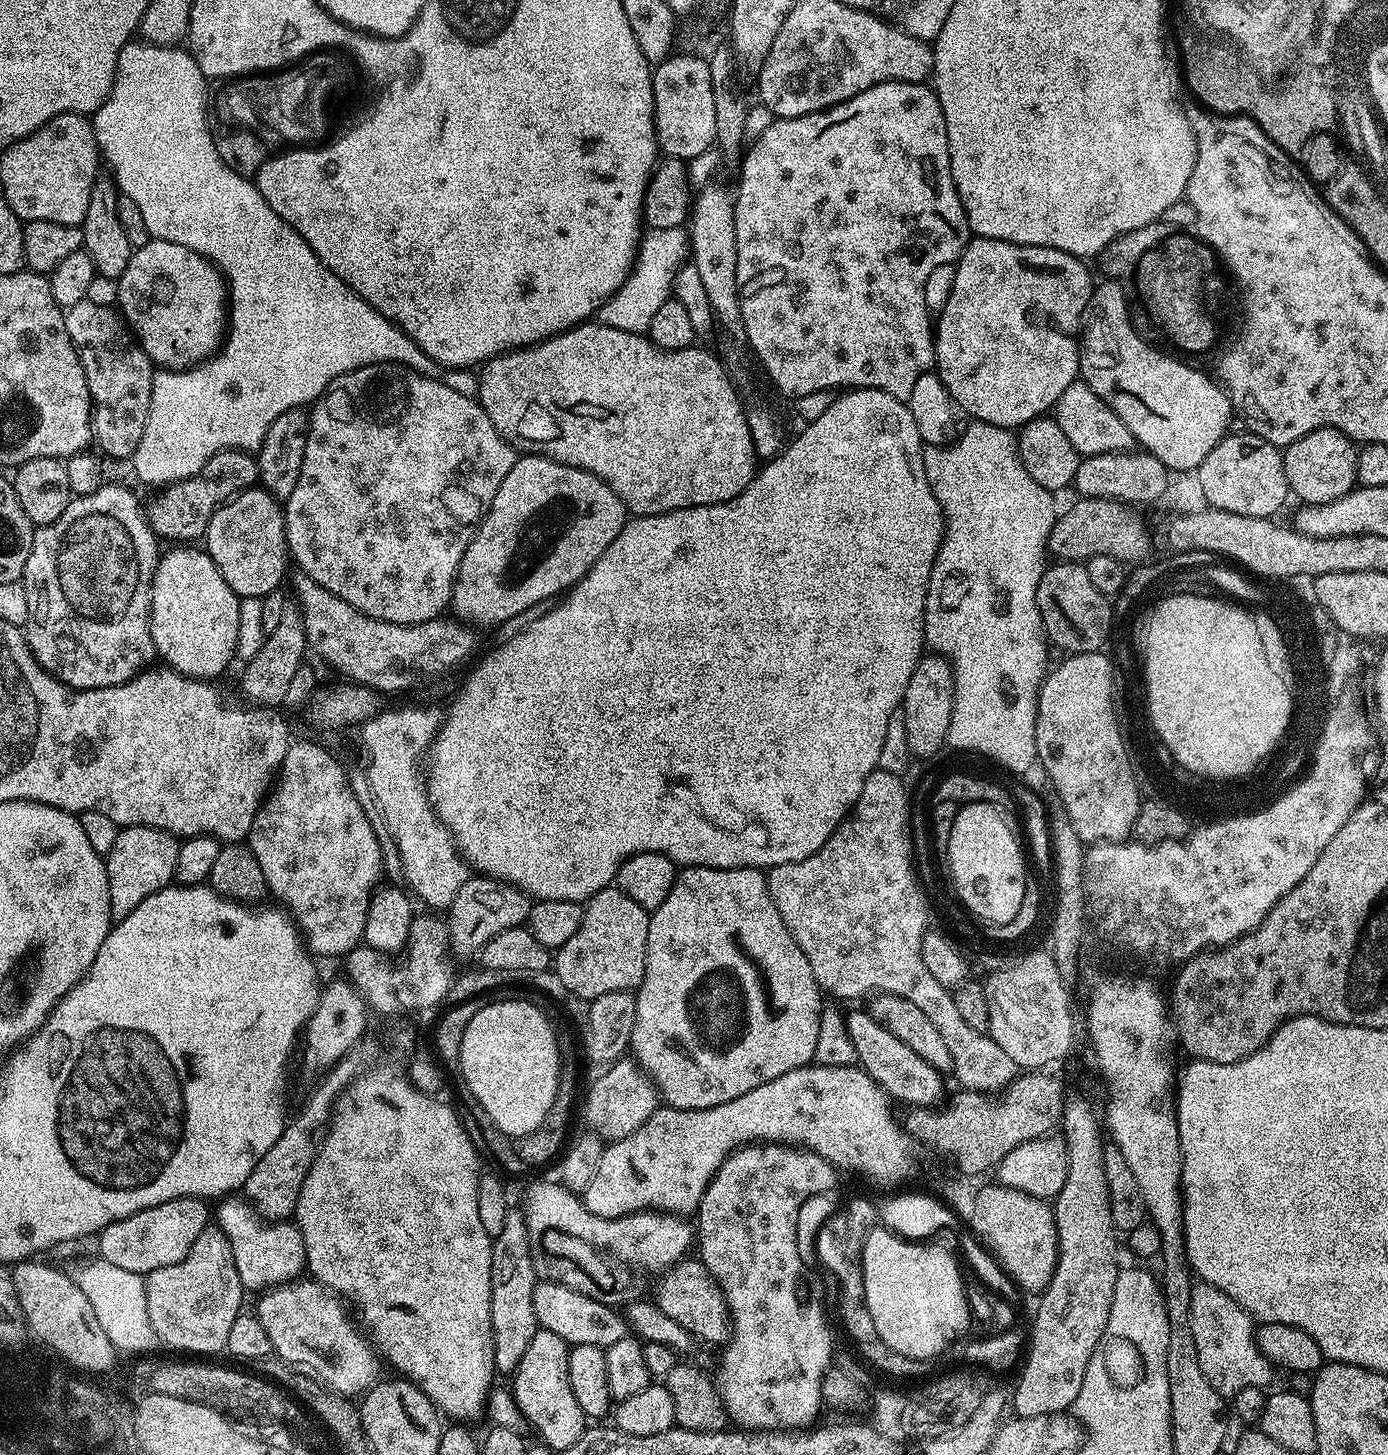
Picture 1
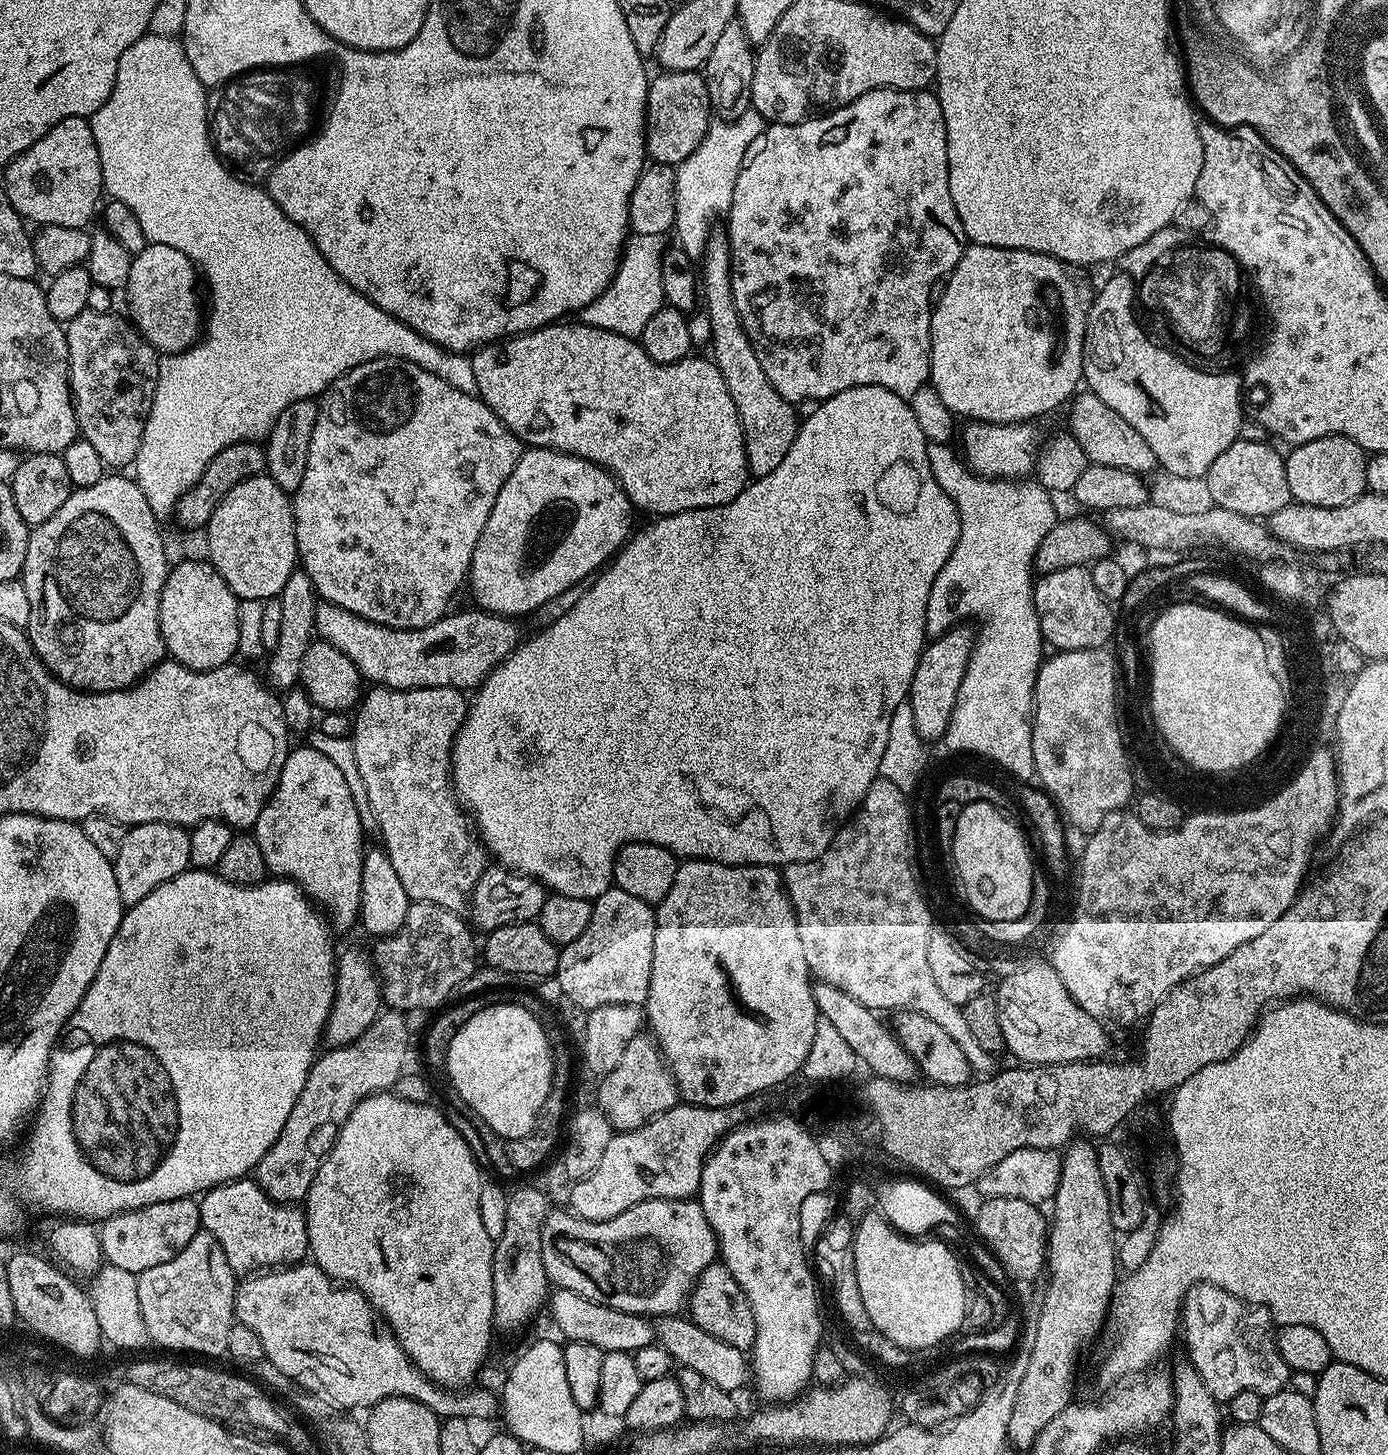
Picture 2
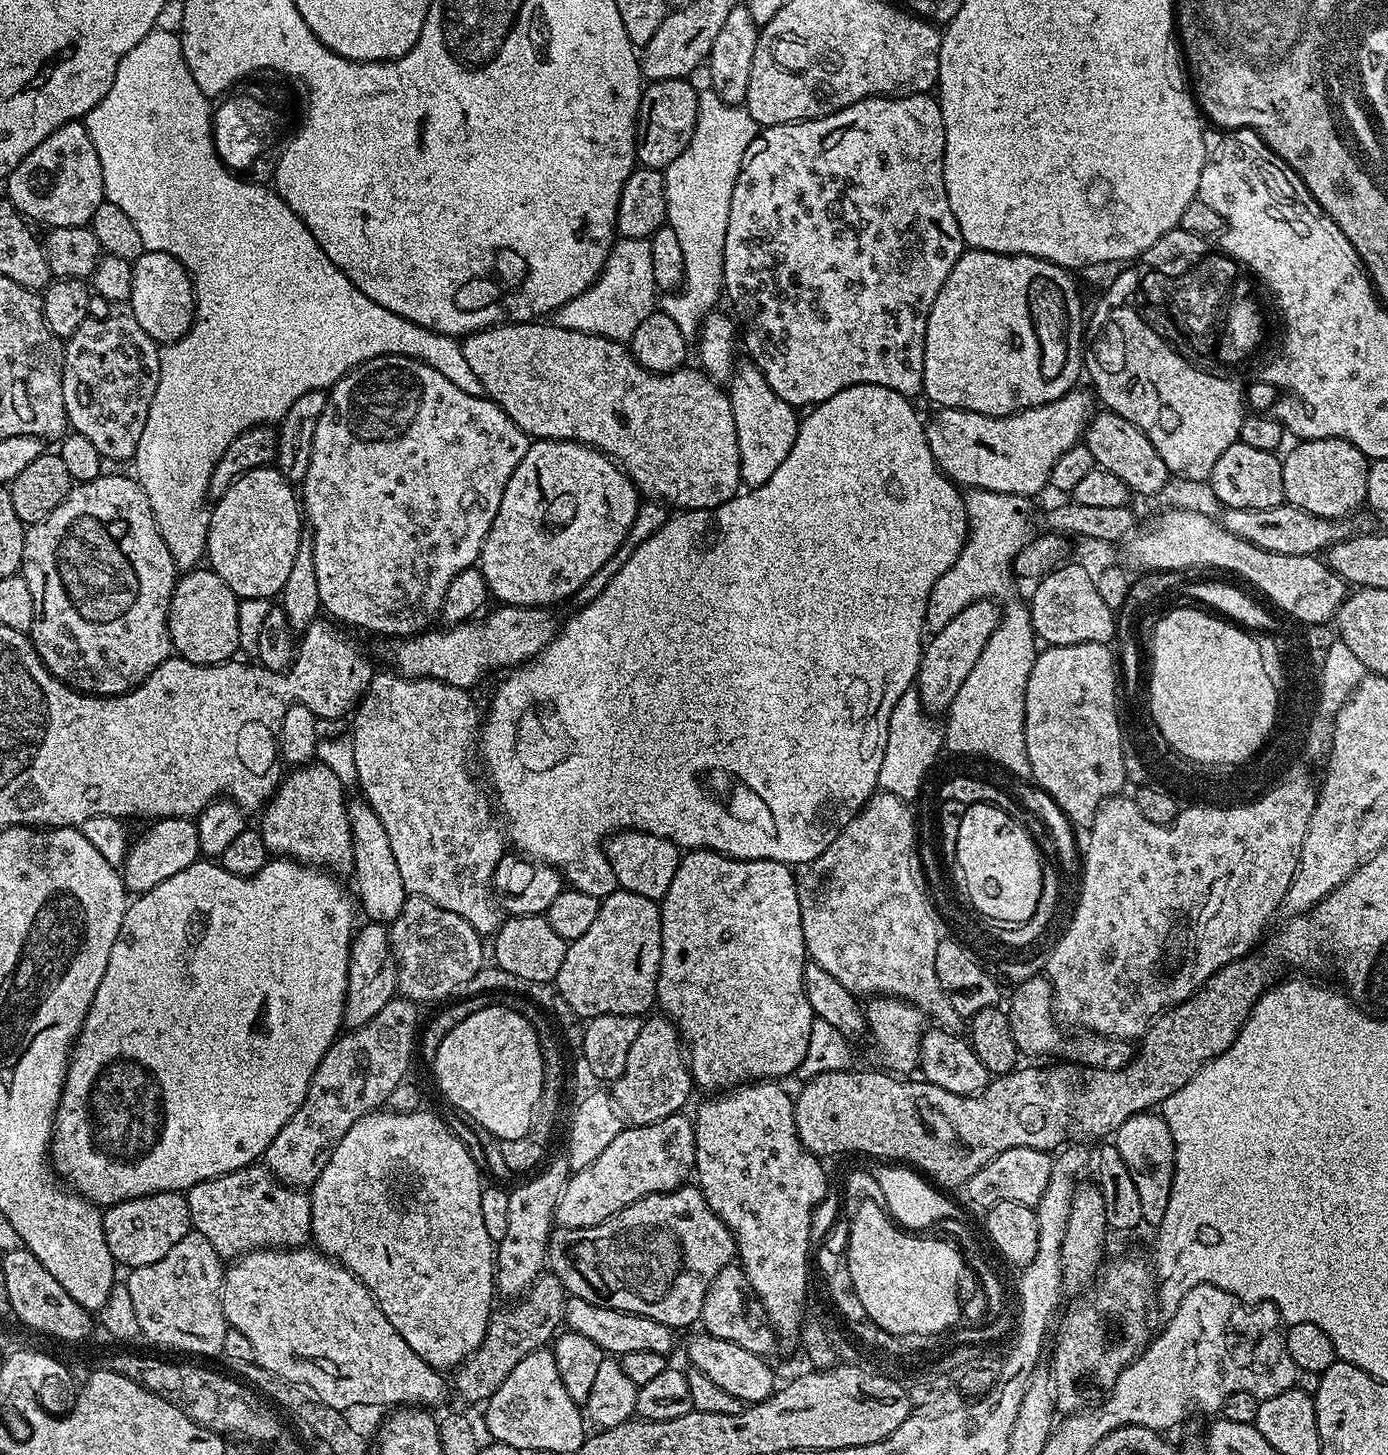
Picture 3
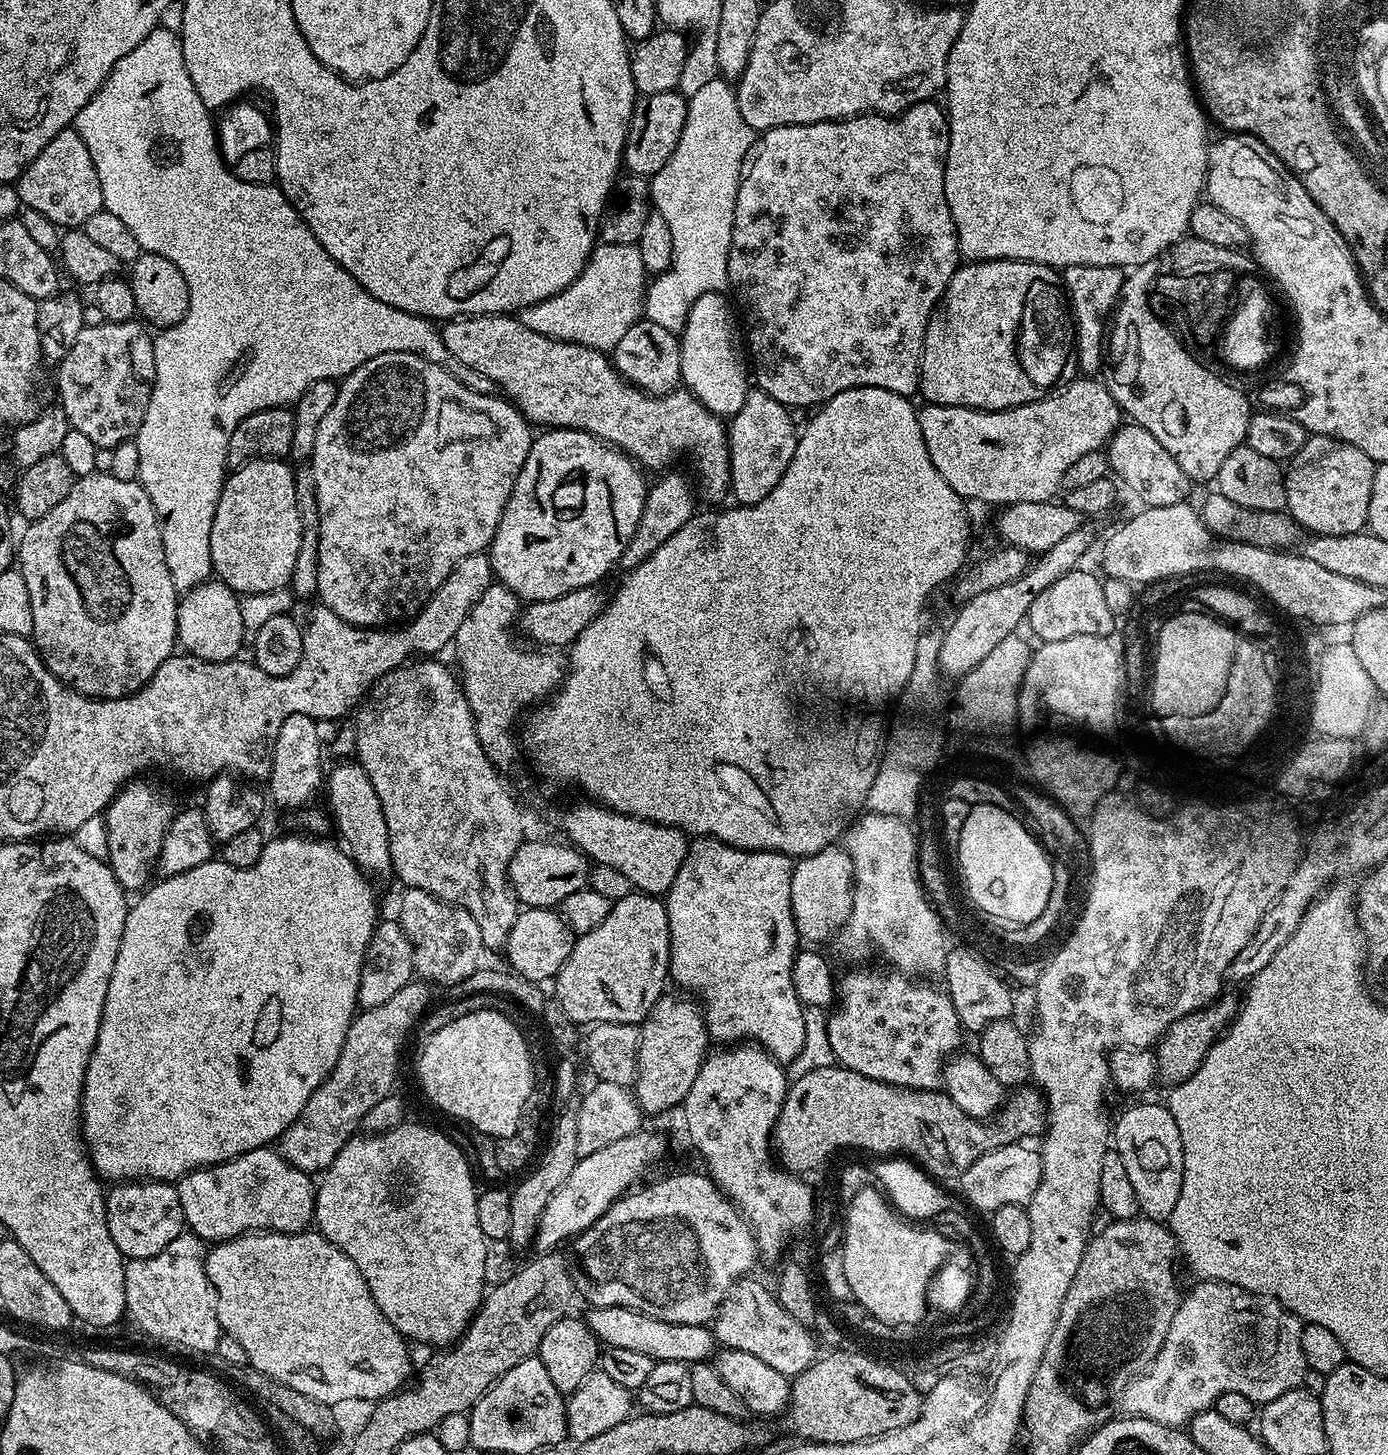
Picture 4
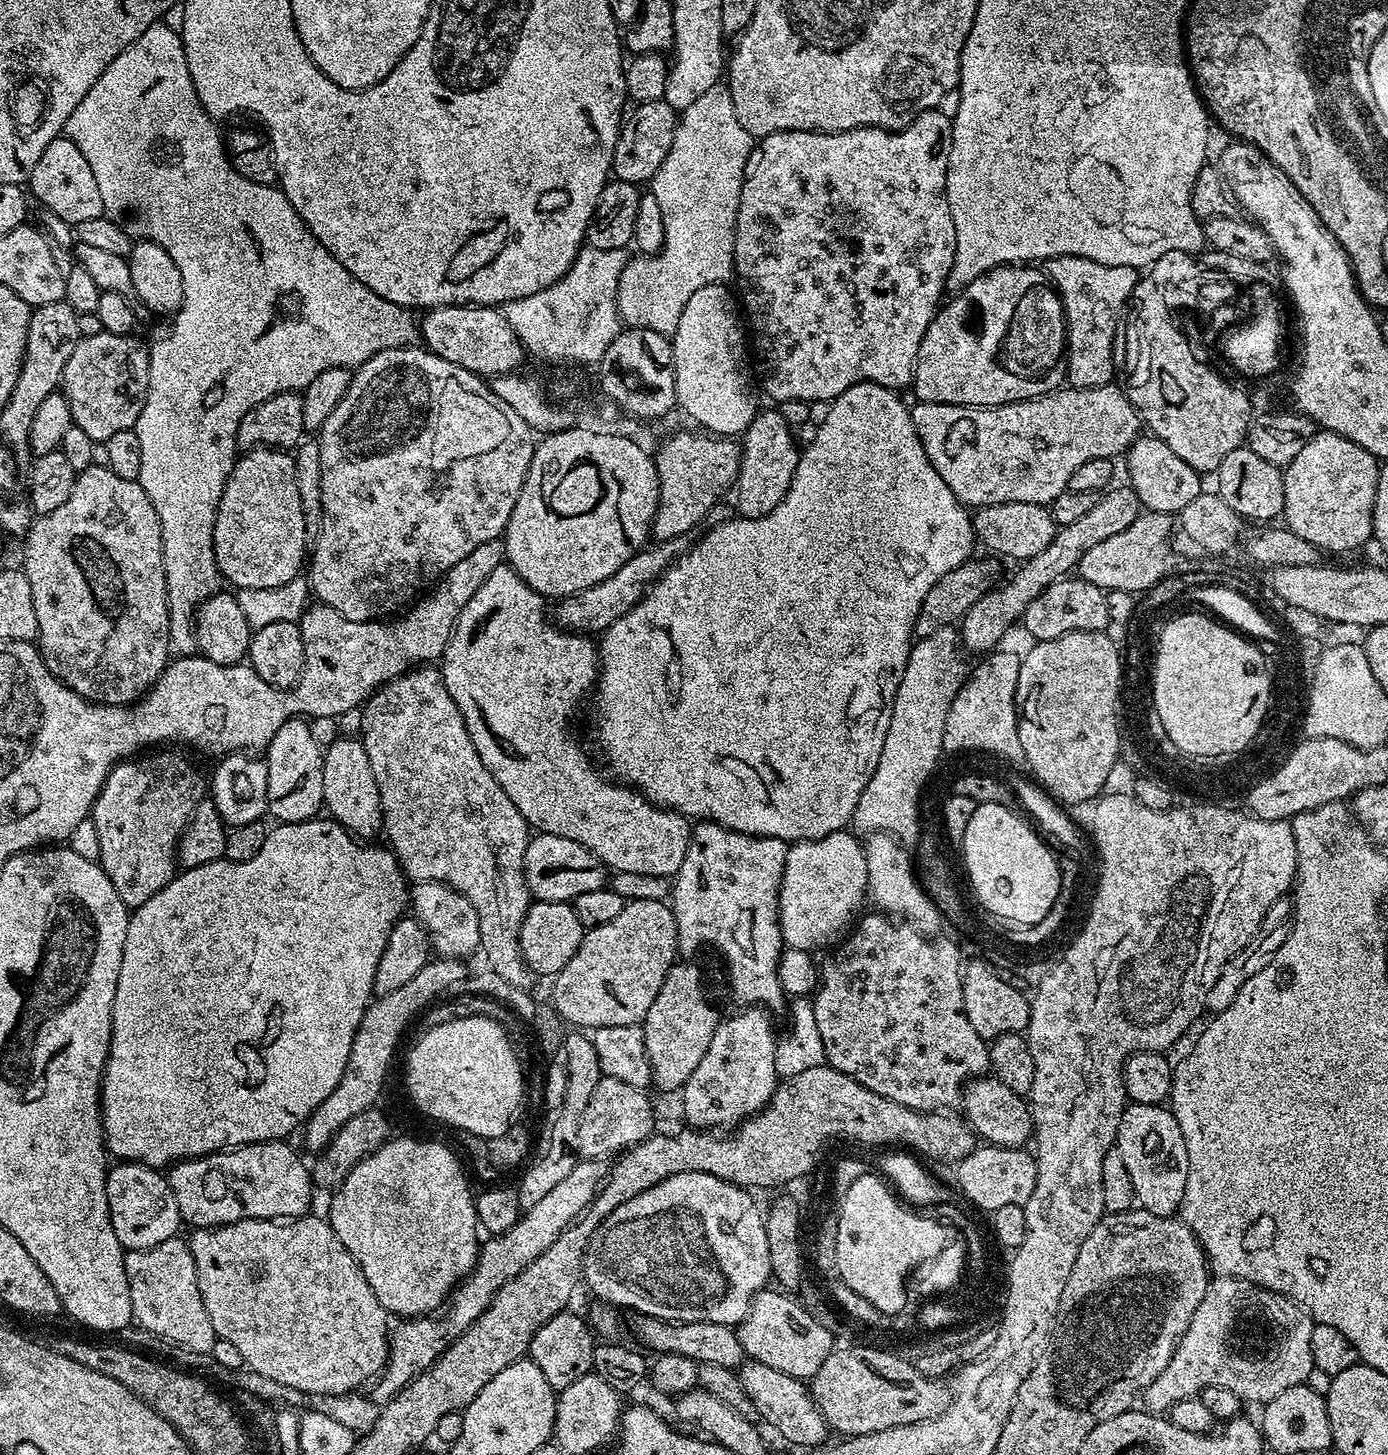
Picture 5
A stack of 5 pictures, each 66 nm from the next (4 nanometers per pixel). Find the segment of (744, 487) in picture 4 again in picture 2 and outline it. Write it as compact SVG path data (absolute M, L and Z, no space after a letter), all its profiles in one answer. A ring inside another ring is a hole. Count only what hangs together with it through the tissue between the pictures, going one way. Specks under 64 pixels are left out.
M713 227L706 242L704 254L698 261L698 286L702 291L702 306L706 308L704 310L712 331L710 356L726 382L726 390L730 390L730 398L734 398L734 406L742 422L748 471L756 478L765 476L778 467L782 458L786 458L786 450L790 450L796 437L798 412L793 401L782 398L782 394L774 390L770 378L766 378L766 370L762 370L762 362L758 362L758 354L754 354L754 346L748 341L734 306L732 251L728 245L727 231L723 227Z

